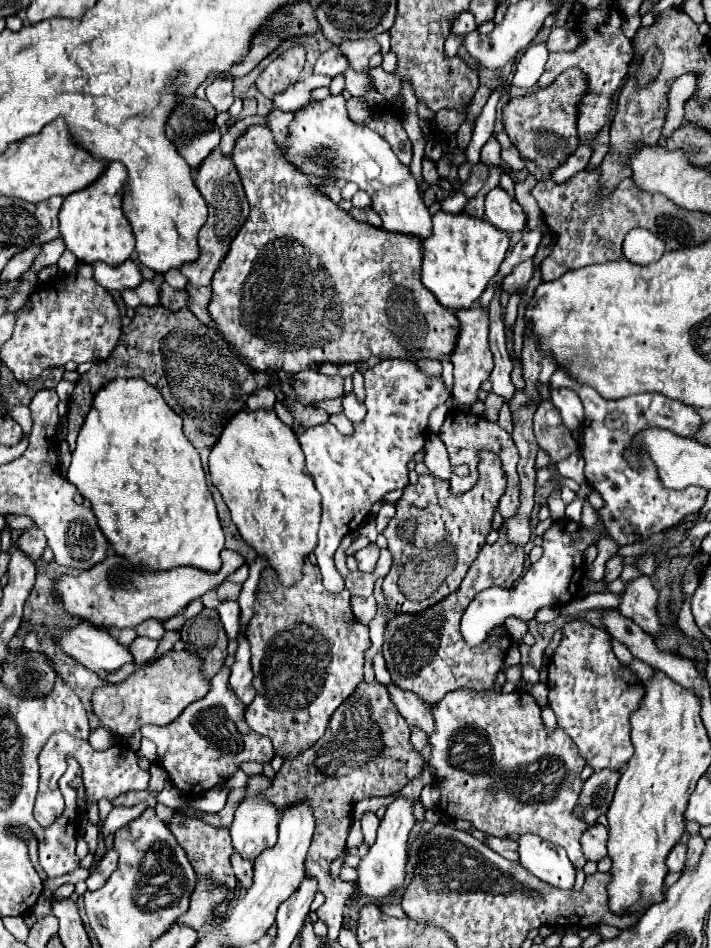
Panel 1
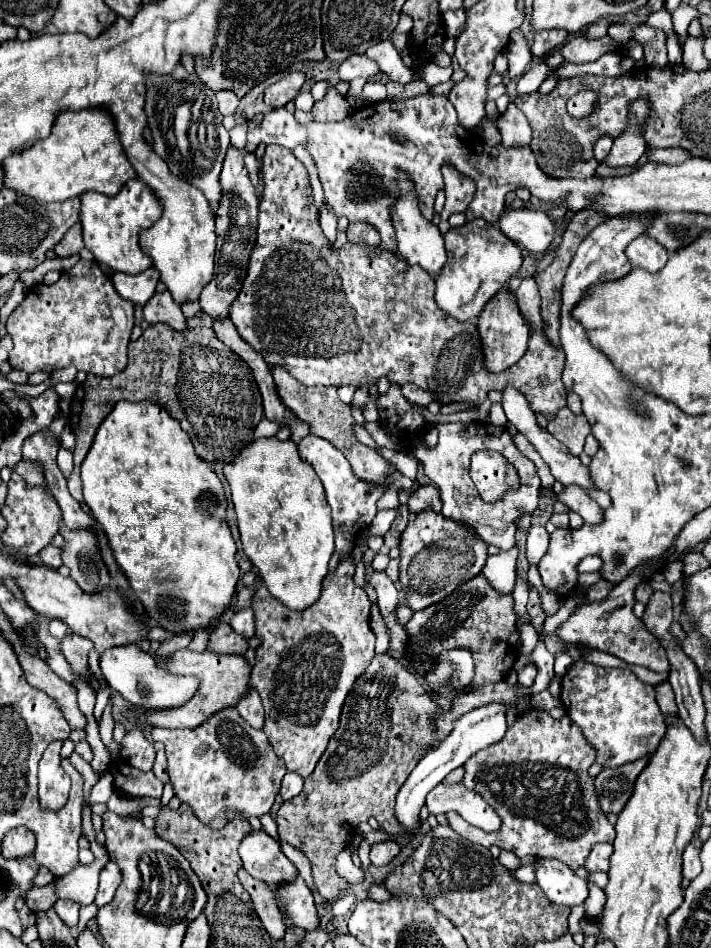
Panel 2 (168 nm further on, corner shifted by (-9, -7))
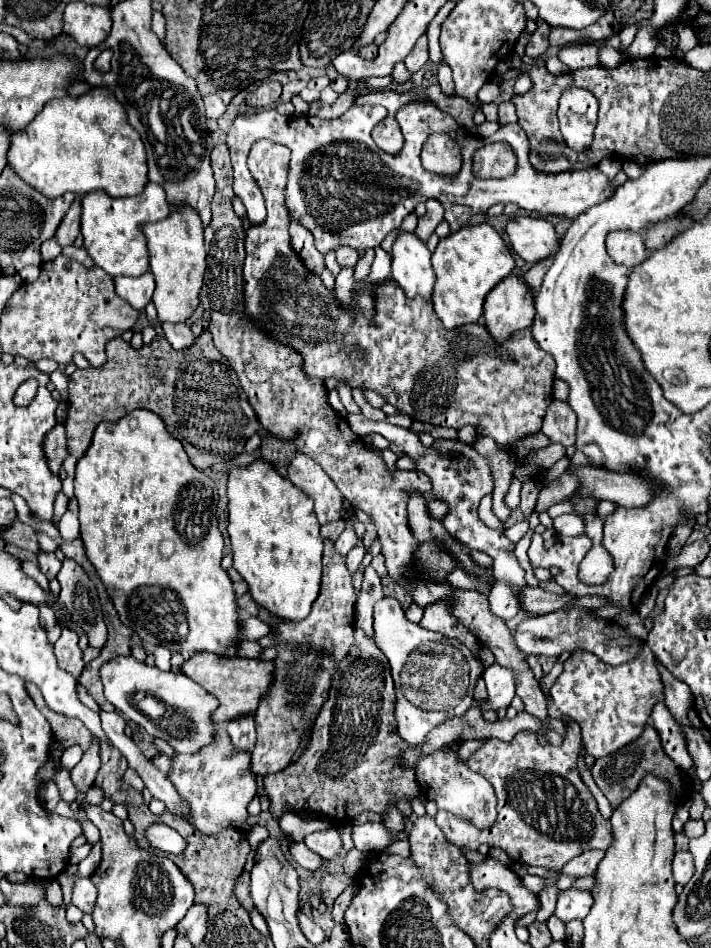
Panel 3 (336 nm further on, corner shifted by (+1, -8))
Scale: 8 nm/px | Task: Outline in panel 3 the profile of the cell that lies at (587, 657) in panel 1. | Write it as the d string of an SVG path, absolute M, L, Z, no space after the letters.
M643 646L633 660L619 666L605 664L591 652L575 650L563 662L563 672L551 686L551 696L557 708L581 726L583 748L593 758L611 754L641 736L653 706L665 700L661 674L649 646Z

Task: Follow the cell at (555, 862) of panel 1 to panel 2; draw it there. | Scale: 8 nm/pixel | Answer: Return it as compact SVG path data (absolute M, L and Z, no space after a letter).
M537 859L535 861L535 879L537 885L545 891L547 899L551 903L557 905L567 905L567 907L575 907L579 903L583 903L587 899L587 881L577 877L565 863L561 863L559 859Z

